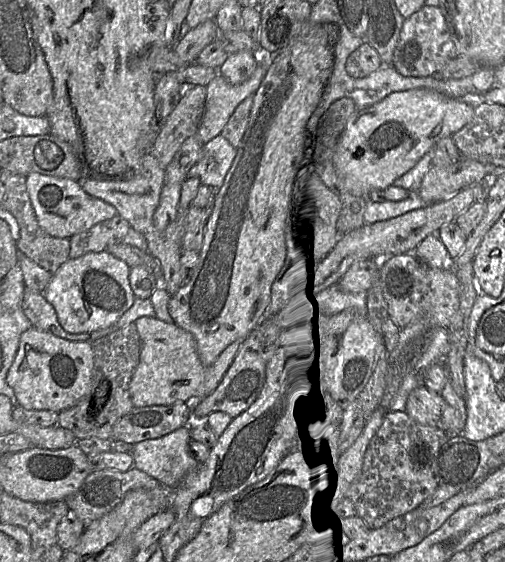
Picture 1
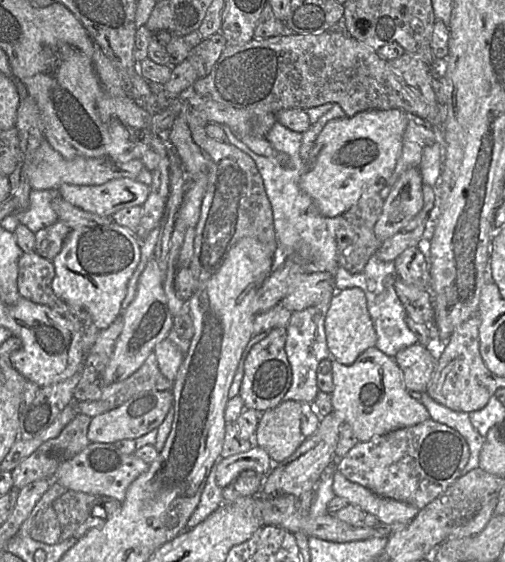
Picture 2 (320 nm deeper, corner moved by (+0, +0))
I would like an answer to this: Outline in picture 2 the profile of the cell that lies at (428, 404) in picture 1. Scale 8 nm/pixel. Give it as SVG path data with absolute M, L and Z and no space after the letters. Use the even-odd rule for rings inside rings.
M417 342L401 349L394 358L403 373L406 388L425 392L437 366L433 352Z

